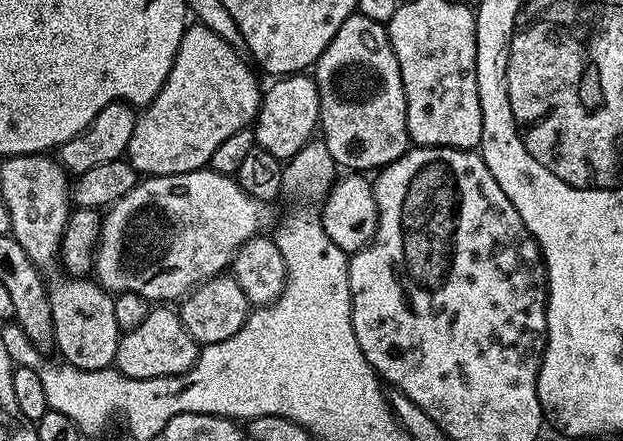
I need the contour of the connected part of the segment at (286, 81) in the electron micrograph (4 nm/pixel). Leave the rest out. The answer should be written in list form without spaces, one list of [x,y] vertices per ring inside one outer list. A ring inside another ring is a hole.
[[[308,74],[281,76],[271,83],[269,88],[267,85],[263,89],[260,110],[256,113],[256,143],[262,150],[270,150],[274,158],[286,162],[317,135],[320,127],[320,91],[315,79]]]

